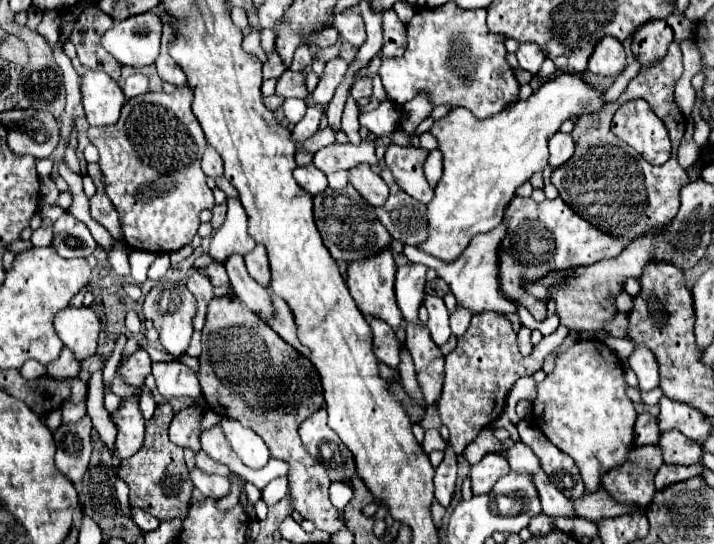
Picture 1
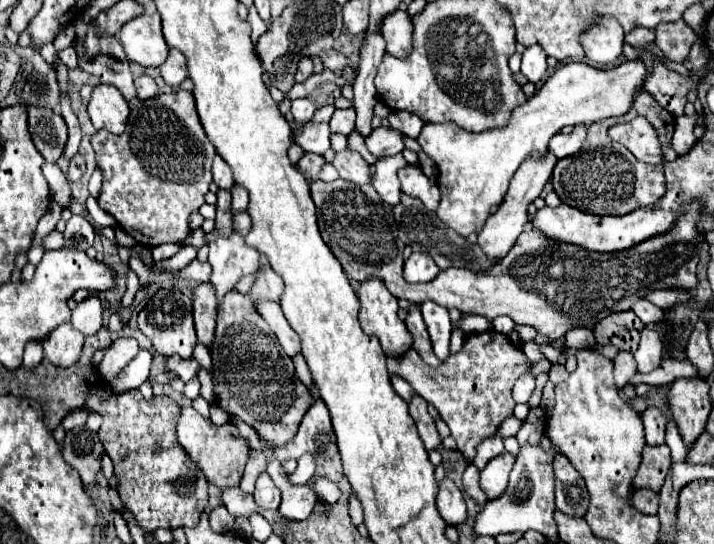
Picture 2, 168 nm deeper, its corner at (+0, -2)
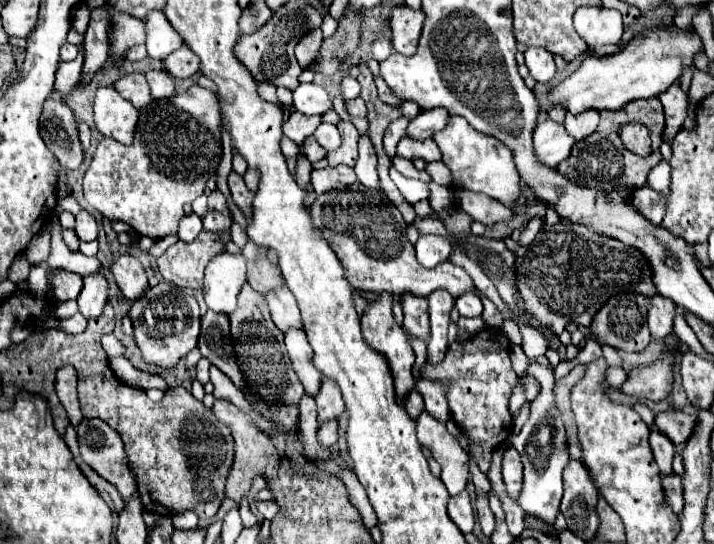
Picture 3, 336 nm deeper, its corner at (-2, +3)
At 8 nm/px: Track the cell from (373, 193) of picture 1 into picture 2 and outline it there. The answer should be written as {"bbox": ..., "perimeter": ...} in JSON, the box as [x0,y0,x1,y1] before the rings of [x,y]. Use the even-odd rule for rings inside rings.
{"bbox":[330,149,370,185],"perimeter":[[[346,149],[342,153],[336,153],[336,157],[330,163],[338,169],[340,179],[362,185],[370,183],[370,165],[362,159],[360,153]]]}

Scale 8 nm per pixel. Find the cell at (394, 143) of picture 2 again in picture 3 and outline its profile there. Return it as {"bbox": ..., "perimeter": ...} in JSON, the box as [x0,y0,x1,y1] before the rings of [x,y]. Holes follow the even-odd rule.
{"bbox":[406,108,448,140],"perimeter":[[[436,108],[436,110],[422,110],[408,126],[406,134],[410,138],[416,138],[416,140],[426,140],[426,138],[432,138],[434,132],[442,130],[448,122],[448,112],[444,108]]]}

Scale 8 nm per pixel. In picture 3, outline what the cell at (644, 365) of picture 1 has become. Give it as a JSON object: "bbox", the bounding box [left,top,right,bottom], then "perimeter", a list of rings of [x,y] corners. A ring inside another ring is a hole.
{"bbox":[648,294,676,338],"perimeter":[[[656,294],[652,298],[652,306],[648,312],[648,326],[650,326],[652,338],[668,336],[674,326],[674,316],[676,316],[676,304],[670,302],[668,298]]]}

